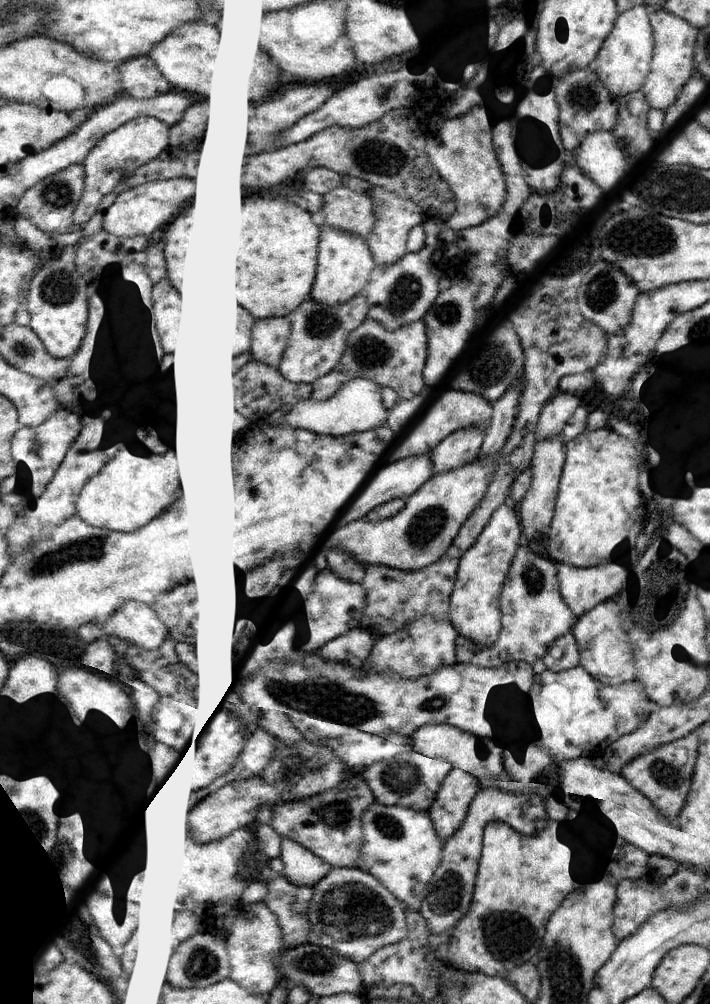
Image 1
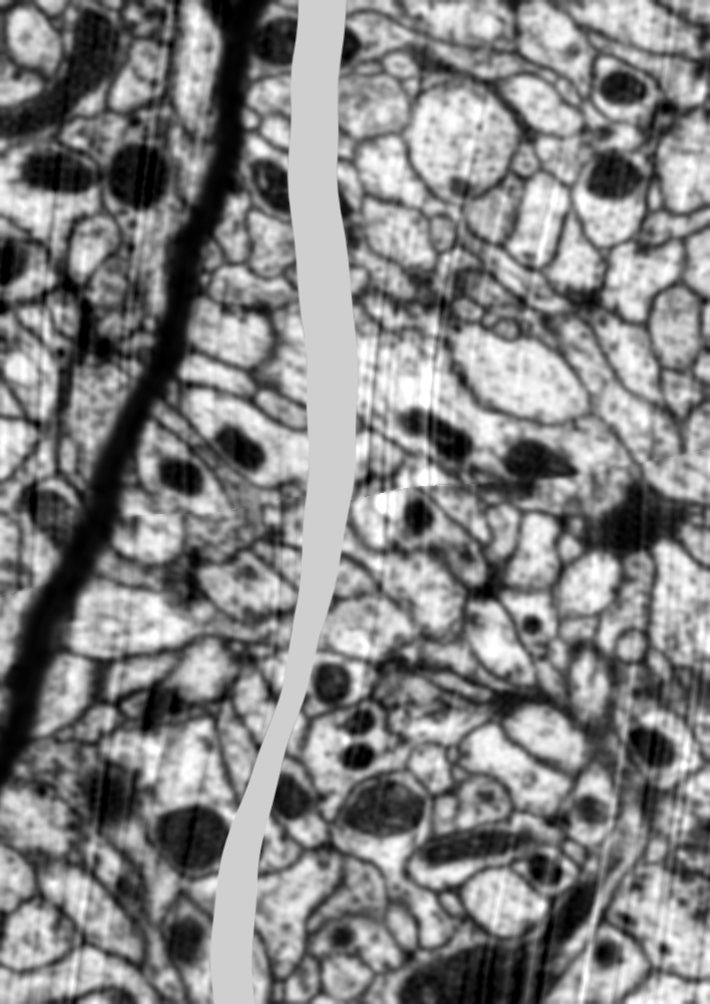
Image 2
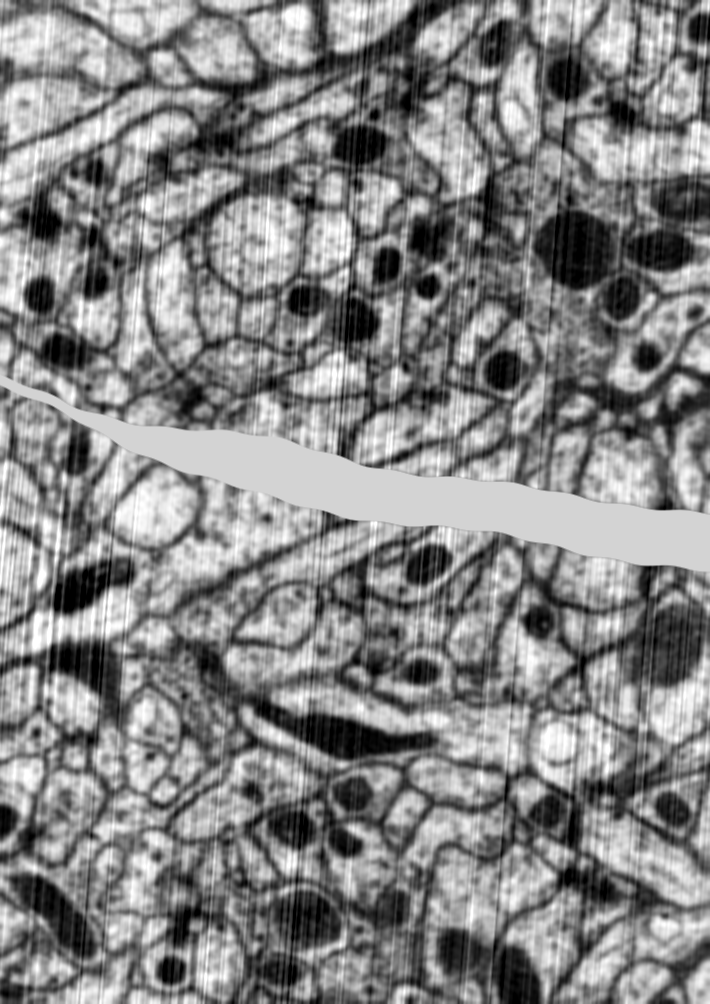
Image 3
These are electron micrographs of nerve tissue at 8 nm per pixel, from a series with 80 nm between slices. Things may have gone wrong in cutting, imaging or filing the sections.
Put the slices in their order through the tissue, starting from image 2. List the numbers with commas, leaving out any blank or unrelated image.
2, 1, 3

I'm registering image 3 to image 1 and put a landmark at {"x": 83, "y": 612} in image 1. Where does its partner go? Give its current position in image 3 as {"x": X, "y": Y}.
{"x": 117, "y": 632}

